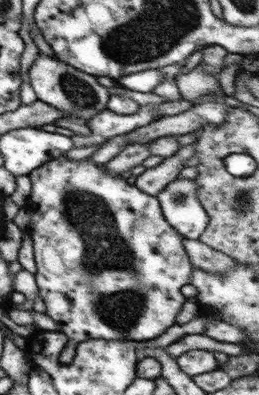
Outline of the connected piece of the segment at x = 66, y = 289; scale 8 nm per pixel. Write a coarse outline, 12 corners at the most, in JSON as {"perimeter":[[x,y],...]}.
{"perimeter":[[104,165],[32,170],[57,331],[149,341],[186,310],[184,236]]}

